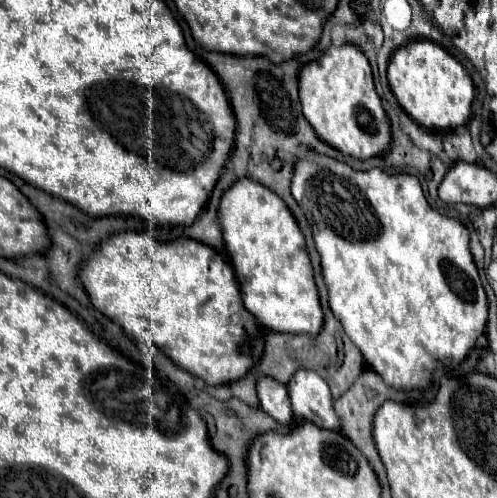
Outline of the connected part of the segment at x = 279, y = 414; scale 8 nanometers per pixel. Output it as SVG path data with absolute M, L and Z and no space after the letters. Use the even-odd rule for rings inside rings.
M262 376L256 382L256 392L258 392L262 410L266 414L270 414L276 422L288 424L292 420L292 406L290 406L288 390L282 382L278 382L270 376Z

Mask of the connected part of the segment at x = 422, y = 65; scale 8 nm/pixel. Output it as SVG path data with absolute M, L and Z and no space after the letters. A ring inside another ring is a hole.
M414 40L398 48L388 64L388 84L400 108L422 128L454 130L470 118L474 82L466 68L430 40Z

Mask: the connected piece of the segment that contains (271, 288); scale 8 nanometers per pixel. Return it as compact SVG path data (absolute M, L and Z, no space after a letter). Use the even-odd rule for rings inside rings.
M238 178L238 182L232 182L228 190L224 190L220 204L218 204L218 224L222 230L226 252L232 260L236 280L240 284L242 302L246 310L266 328L274 332L286 332L286 334L312 334L316 336L324 324L324 314L318 300L318 290L312 280L312 266L310 258L306 254L306 242L304 236L290 214L290 210L284 206L282 198L278 198L272 190L266 190L260 182L254 182L252 178Z

